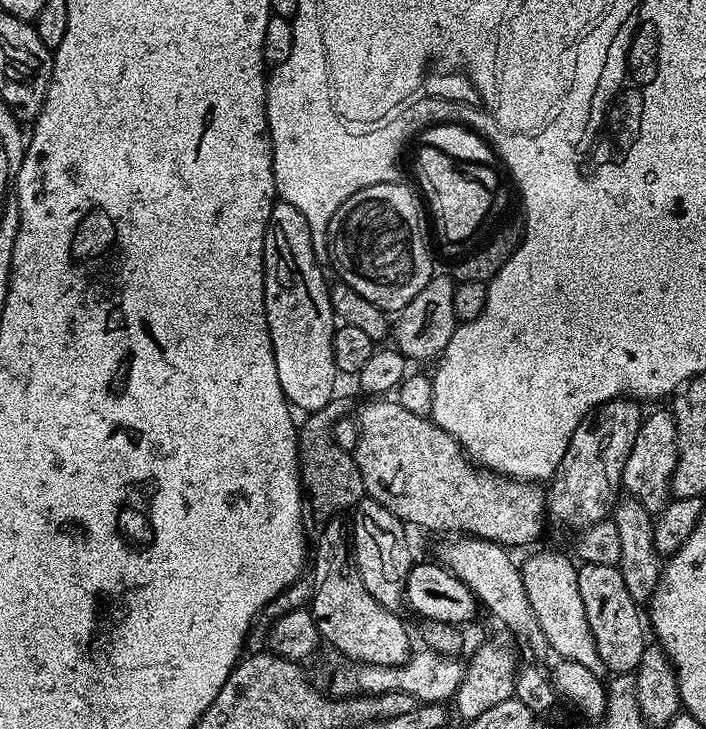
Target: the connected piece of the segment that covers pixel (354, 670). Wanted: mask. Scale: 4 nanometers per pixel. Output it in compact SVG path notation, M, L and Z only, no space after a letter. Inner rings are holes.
M431 650L413 651L403 664L394 666L374 666L359 662L340 662L328 680L327 691L336 698L347 698L353 694L377 696L387 692L405 692L418 702L426 704L448 702L455 697L460 680L464 677L465 665L459 664L456 656L444 656Z

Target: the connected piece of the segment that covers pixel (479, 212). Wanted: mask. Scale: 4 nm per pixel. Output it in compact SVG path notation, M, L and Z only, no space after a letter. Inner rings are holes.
M425 146L418 147L416 152L416 176L428 183L428 200L436 211L436 228L448 240L468 240L480 228L484 219L489 219L491 203L494 202L495 190L498 185L496 168L487 164L458 161L444 154L440 149Z

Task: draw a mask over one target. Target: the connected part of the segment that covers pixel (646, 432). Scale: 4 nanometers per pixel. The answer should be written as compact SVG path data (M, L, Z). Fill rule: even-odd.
M671 411L652 412L643 417L638 430L638 438L634 438L630 458L626 458L624 467L624 479L622 488L631 499L636 500L642 507L647 508L652 514L655 514L668 503L670 499L670 489L672 487L672 475L678 462L678 430L676 429L676 420Z

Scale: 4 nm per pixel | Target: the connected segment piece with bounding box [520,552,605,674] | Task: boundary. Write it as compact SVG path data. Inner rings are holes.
M540 552L529 558L520 568L520 577L526 586L526 598L530 598L530 607L534 610L534 618L538 618L538 626L542 626L542 634L546 634L546 642L553 653L557 652L560 660L578 662L594 673L605 671L602 658L598 658L598 650L594 646L594 634L590 634L590 622L586 622L586 606L582 606L582 594L578 594L576 585L577 565L572 565L571 555L563 556L560 552Z

